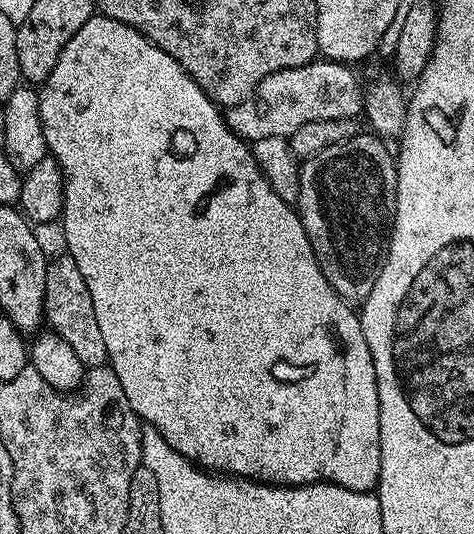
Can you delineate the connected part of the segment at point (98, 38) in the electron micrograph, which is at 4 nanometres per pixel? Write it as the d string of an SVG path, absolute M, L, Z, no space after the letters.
M95 16L86 21L84 28L64 44L64 52L60 52L60 60L56 60L56 68L41 83L38 90L38 103L40 104L40 120L44 124L44 140L46 149L58 161L62 175L66 177L64 188L64 204L62 205L62 238L66 241L65 253L76 260L76 268L84 276L84 284L88 284L88 292L92 292L92 308L96 308L96 321L100 324L100 332L104 336L104 348L108 364L116 372L120 380L120 388L124 388L124 396L128 396L128 404L138 413L139 419L145 425L154 426L186 458L187 463L193 464L206 472L221 472L236 478L248 478L251 482L269 482L271 486L308 486L312 482L333 482L336 486L346 486L349 490L373 491L377 487L381 476L382 448L380 438L380 408L378 407L378 377L372 360L372 352L368 348L368 340L364 340L364 328L359 311L345 298L341 298L328 284L328 276L320 268L316 260L316 252L312 252L312 244L308 240L308 232L304 232L304 224L298 219L297 209L291 203L280 200L276 192L272 192L272 184L262 175L262 170L256 164L253 149L245 138L240 138L230 130L226 123L223 111L214 99L209 98L190 78L188 71L168 52L156 48L154 42L148 41L136 28L128 24L120 24L120 20L112 20L105 16Z

